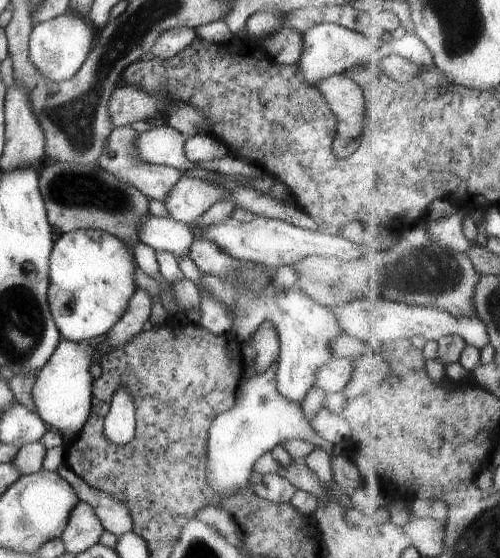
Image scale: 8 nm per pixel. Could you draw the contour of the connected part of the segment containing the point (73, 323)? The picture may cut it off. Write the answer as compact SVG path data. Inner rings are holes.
M96 228L72 230L60 234L50 250L46 301L52 316L51 323L58 328L62 339L85 342L92 337L104 335L120 319L130 296L136 291L133 282L135 270L133 256L121 239Z

